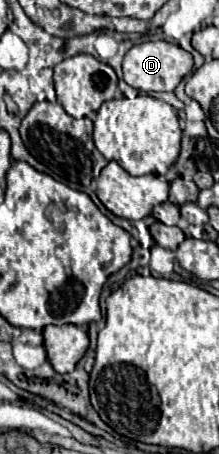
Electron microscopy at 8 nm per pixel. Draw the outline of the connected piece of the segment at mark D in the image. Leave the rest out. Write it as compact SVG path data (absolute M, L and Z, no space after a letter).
M143 42L133 46L123 60L123 80L141 90L141 92L173 92L175 86L191 72L193 68L193 56L189 52L185 52L179 44L171 44L171 42Z

